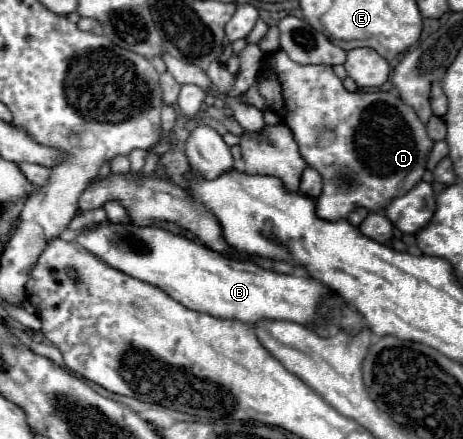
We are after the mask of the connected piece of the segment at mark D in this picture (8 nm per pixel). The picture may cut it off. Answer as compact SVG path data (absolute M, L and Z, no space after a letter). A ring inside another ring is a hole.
M278 51L276 55L270 55L264 61L260 93L282 117L282 121L292 129L294 139L300 145L300 155L324 179L324 189L316 199L316 213L320 215L320 219L346 219L358 207L366 207L368 211L380 213L400 195L404 179L406 191L410 191L422 181L434 141L428 137L426 127L416 117L414 109L404 105L396 93L388 91L350 93L334 75L332 67L324 65L300 67L298 63L292 63L292 59L284 55L284 51Z

